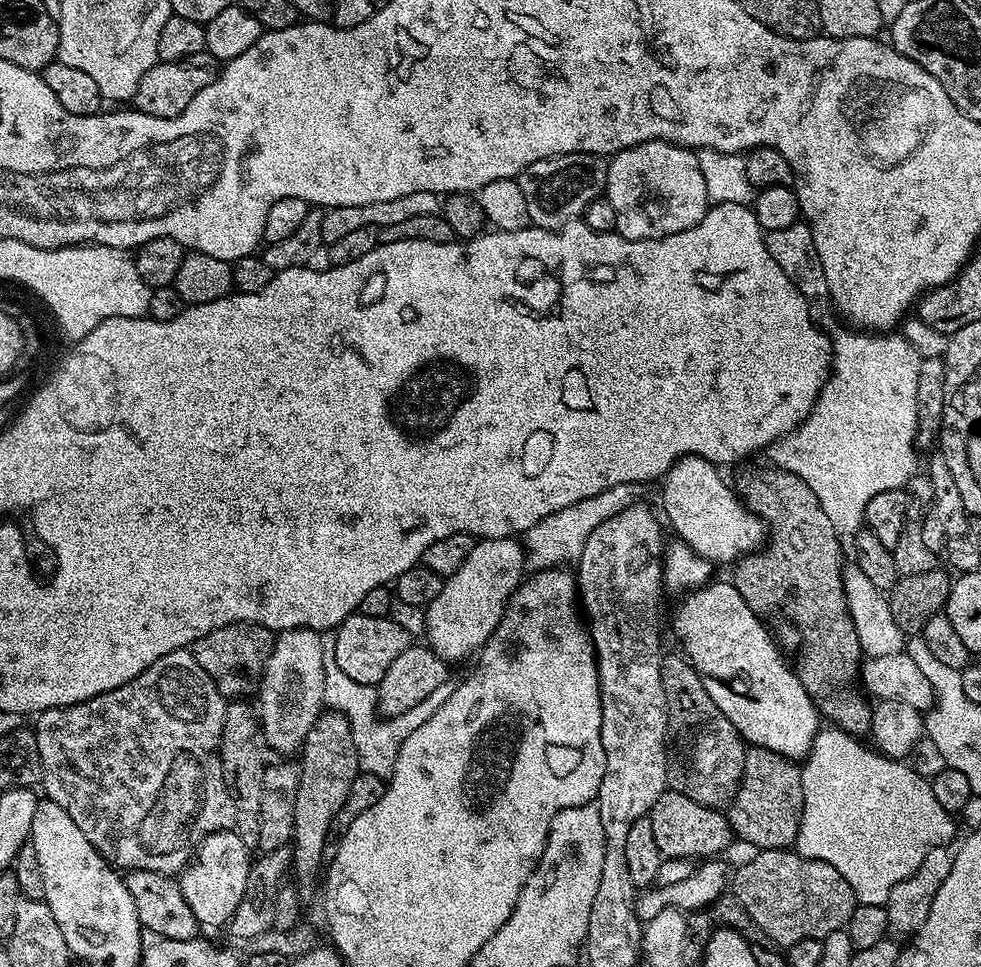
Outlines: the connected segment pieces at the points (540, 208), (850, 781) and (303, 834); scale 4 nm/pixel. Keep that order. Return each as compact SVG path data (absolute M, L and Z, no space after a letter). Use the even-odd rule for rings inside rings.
M589 152L551 156L548 160L539 160L526 166L518 179L526 198L526 210L530 210L532 224L537 228L555 230L583 217L586 206L605 195L608 186L608 160Z
M835 726L821 727L816 733L812 749L800 769L804 809L794 851L834 866L850 882L850 890L854 890L859 903L887 905L890 890L908 878L930 850L951 845L956 826L953 815L939 805L929 779L918 775L913 765L889 760L865 744Z
M321 711L314 726L310 726L310 734L306 734L298 763L300 781L298 798L294 798L294 826L291 839L294 847L291 871L294 876L296 872L294 884L299 895L306 898L315 888L317 891L318 879L326 862L324 847L328 844L328 831L333 831L336 816L342 810L356 777L361 773L358 750L354 746L354 734L346 717L340 712Z

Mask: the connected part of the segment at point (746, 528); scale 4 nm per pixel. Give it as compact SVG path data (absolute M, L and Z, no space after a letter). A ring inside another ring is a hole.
M682 456L669 472L662 477L664 489L660 492L660 500L664 503L664 512L672 523L672 528L677 532L679 539L687 544L693 552L702 558L711 560L713 565L731 565L740 559L759 549L766 540L766 529L764 521L760 520L754 513L744 505L743 499L731 488L726 481L720 477L721 469L717 465L704 460L700 456Z

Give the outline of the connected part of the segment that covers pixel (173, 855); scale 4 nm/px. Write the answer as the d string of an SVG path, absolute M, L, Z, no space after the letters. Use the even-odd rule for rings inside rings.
M176 648L170 654L162 654L158 662L146 666L138 678L110 690L106 694L98 694L81 704L66 706L65 708L51 708L39 713L35 717L34 731L38 742L38 754L42 758L43 795L49 800L58 802L70 818L78 825L78 830L86 834L89 842L100 851L101 856L109 864L120 870L136 869L138 871L158 871L167 874L176 874L188 867L196 848L210 834L231 829L236 822L236 802L224 784L224 775L220 765L220 735L224 725L224 709L226 698L214 686L210 674L198 666L191 651Z

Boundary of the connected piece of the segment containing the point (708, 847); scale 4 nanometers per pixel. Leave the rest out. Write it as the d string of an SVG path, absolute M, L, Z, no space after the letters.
M665 790L658 802L654 802L646 819L654 829L654 839L658 841L661 857L667 859L688 859L696 862L701 858L716 858L734 840L728 817L721 809L702 806L694 802L694 798L686 798L686 794L681 792Z

